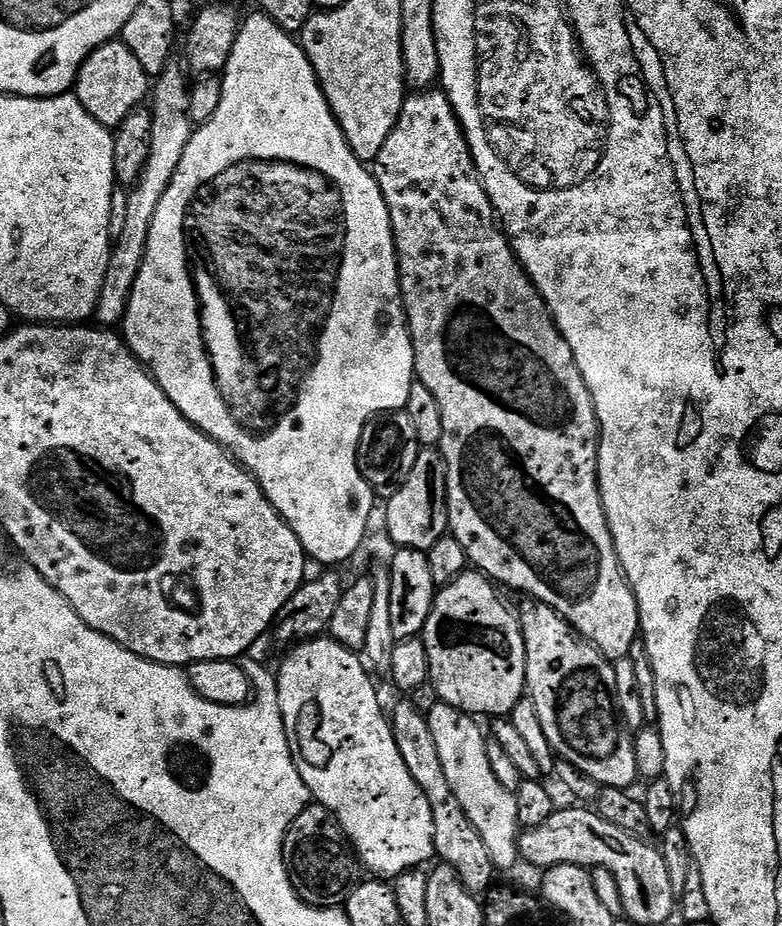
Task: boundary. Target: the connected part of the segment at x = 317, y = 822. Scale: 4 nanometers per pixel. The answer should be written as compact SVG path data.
M309 806L296 815L294 822L284 835L284 869L290 878L292 888L304 903L311 908L335 908L348 895L353 887L352 875L358 869L358 860L354 855L345 835L335 823L330 822L330 816L319 806Z

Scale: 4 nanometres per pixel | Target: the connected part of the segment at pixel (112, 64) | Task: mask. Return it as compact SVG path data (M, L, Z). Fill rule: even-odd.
M109 42L94 50L76 75L74 94L78 102L102 126L109 130L119 128L120 123L149 99L150 78L134 54L122 42Z

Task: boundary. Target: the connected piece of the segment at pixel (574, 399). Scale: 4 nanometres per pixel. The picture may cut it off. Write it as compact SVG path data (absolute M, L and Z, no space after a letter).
M420 90L405 99L404 109L400 111L398 122L394 126L394 130L390 130L390 138L386 138L385 144L382 145L382 150L378 150L378 158L374 162L374 175L377 186L382 190L382 198L388 207L390 222L392 223L392 237L396 243L396 254L400 265L400 299L404 302L404 314L408 322L408 333L412 339L412 350L414 362L416 363L414 376L419 383L426 386L426 390L430 390L430 394L434 394L434 398L438 400L438 410L442 410L442 432L438 451L440 459L444 461L446 490L448 491L448 527L451 535L456 537L456 541L462 546L462 550L467 554L469 561L479 571L483 572L485 576L495 581L497 585L503 586L503 584L509 584L510 587L524 592L520 594L523 594L525 597L550 606L567 624L572 625L580 635L596 645L596 649L604 656L607 656L609 660L615 662L625 659L629 655L631 644L640 636L640 615L638 614L638 602L634 598L632 587L628 585L628 579L624 577L624 571L620 568L620 559L616 553L616 543L612 541L612 535L608 529L608 519L602 506L600 483L596 480L596 445L600 442L600 424L596 421L594 402L590 398L590 390L586 386L586 382L574 362L572 351L562 338L560 331L556 329L556 324L548 314L548 308L544 304L544 299L540 297L540 291L532 285L531 278L525 274L524 267L520 265L520 260L516 257L516 251L508 243L507 235L505 235L501 225L498 223L496 211L492 208L492 203L488 200L486 190L480 181L480 175L477 174L476 167L472 161L472 154L468 151L468 143L464 138L464 129L460 127L454 110L448 105L448 99L444 91Z

